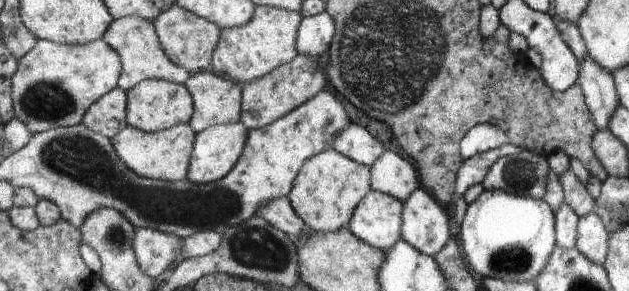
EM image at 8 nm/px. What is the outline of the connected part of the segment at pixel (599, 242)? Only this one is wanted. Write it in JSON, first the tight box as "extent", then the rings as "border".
{"extent":[575,212,608,268],"border":[[[595,212],[578,218],[575,250],[594,266],[602,268],[606,258],[606,248],[608,248],[608,234]]]}

